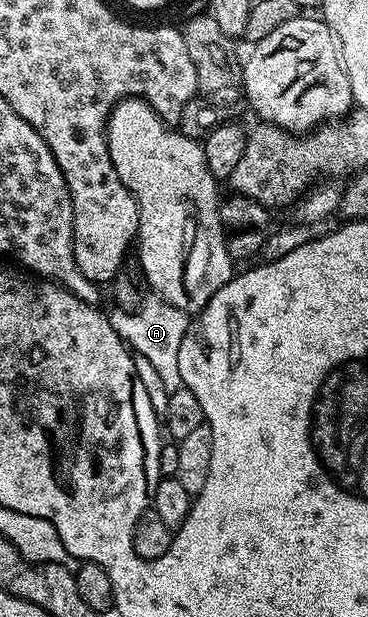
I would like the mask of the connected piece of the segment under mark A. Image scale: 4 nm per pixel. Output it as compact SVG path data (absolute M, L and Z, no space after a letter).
M162 300L154 301L144 301L139 310L112 309L113 312L110 311L109 317L120 340L126 343L135 354L145 356L145 360L149 360L149 364L153 364L157 376L161 376L165 388L173 391L183 386L181 340L185 340L189 318L182 310L173 308L173 304Z

